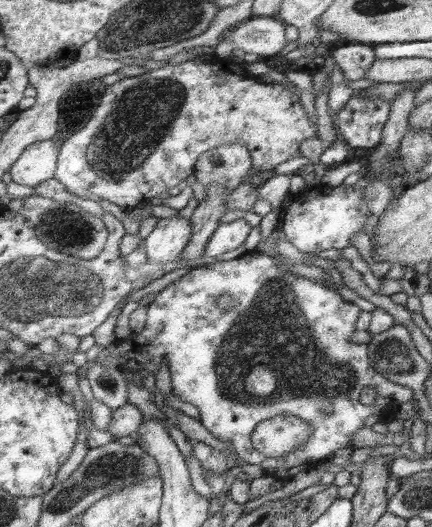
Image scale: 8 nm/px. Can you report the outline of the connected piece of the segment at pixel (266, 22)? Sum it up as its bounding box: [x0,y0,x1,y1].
[214,17,287,60]

